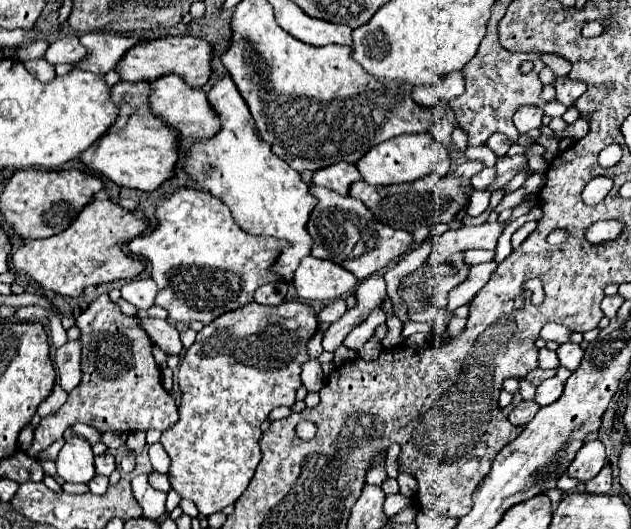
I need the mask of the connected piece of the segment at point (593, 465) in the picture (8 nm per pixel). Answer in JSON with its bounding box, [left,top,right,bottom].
[567,439,605,483]

